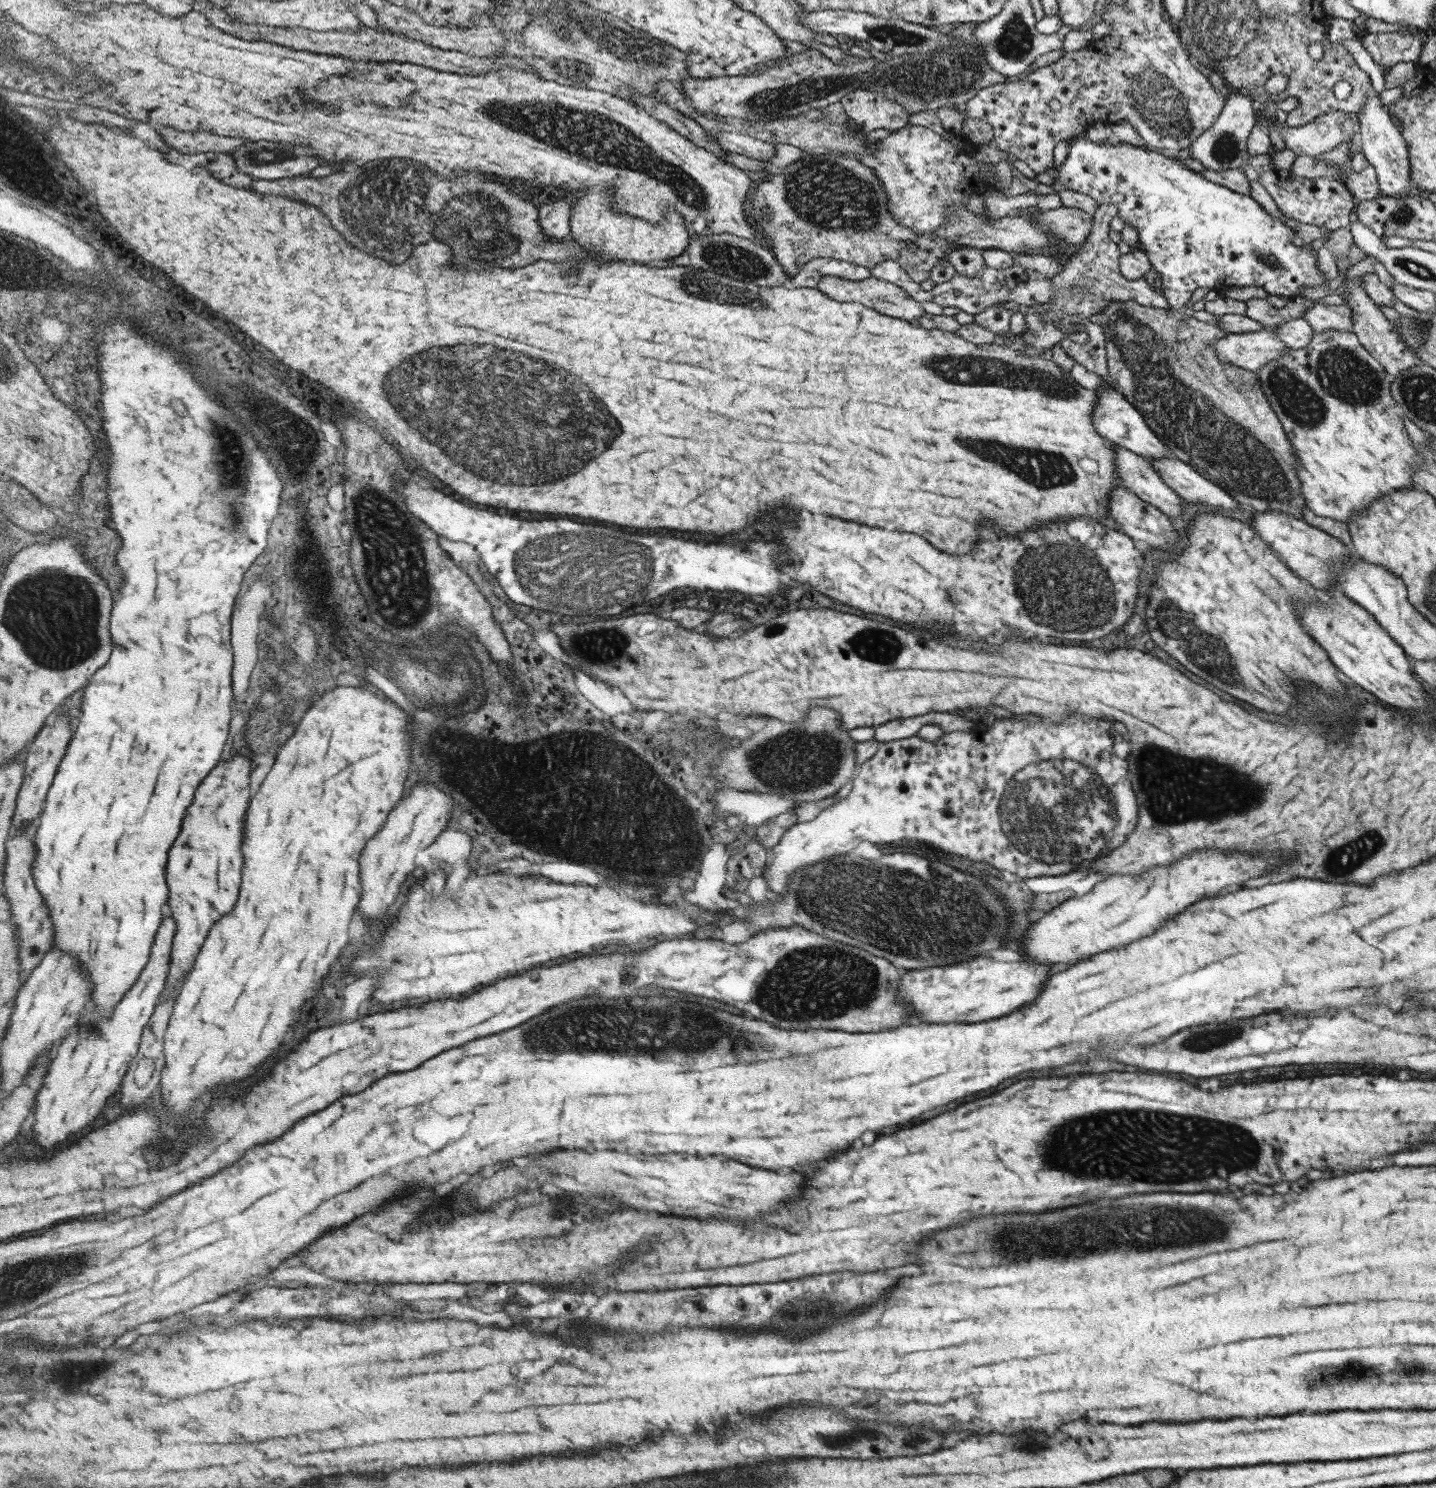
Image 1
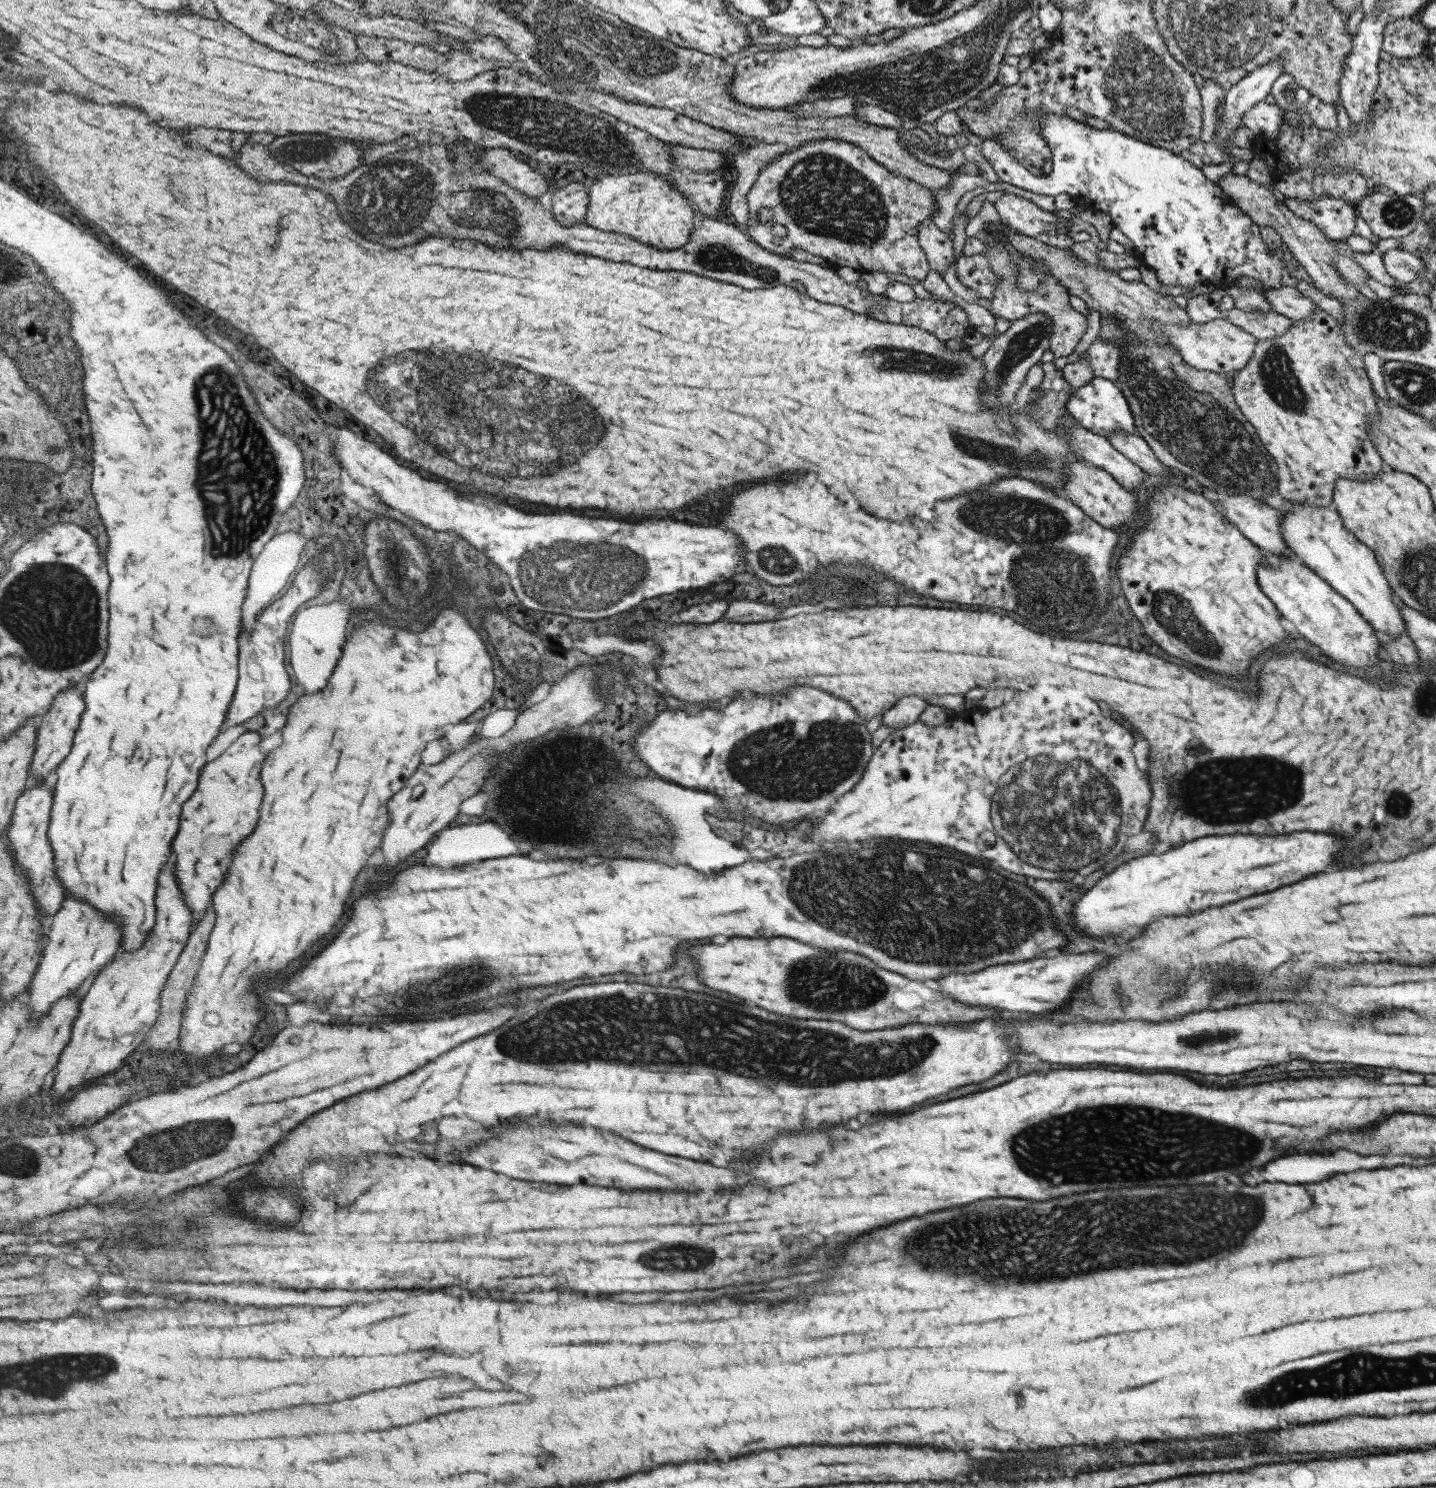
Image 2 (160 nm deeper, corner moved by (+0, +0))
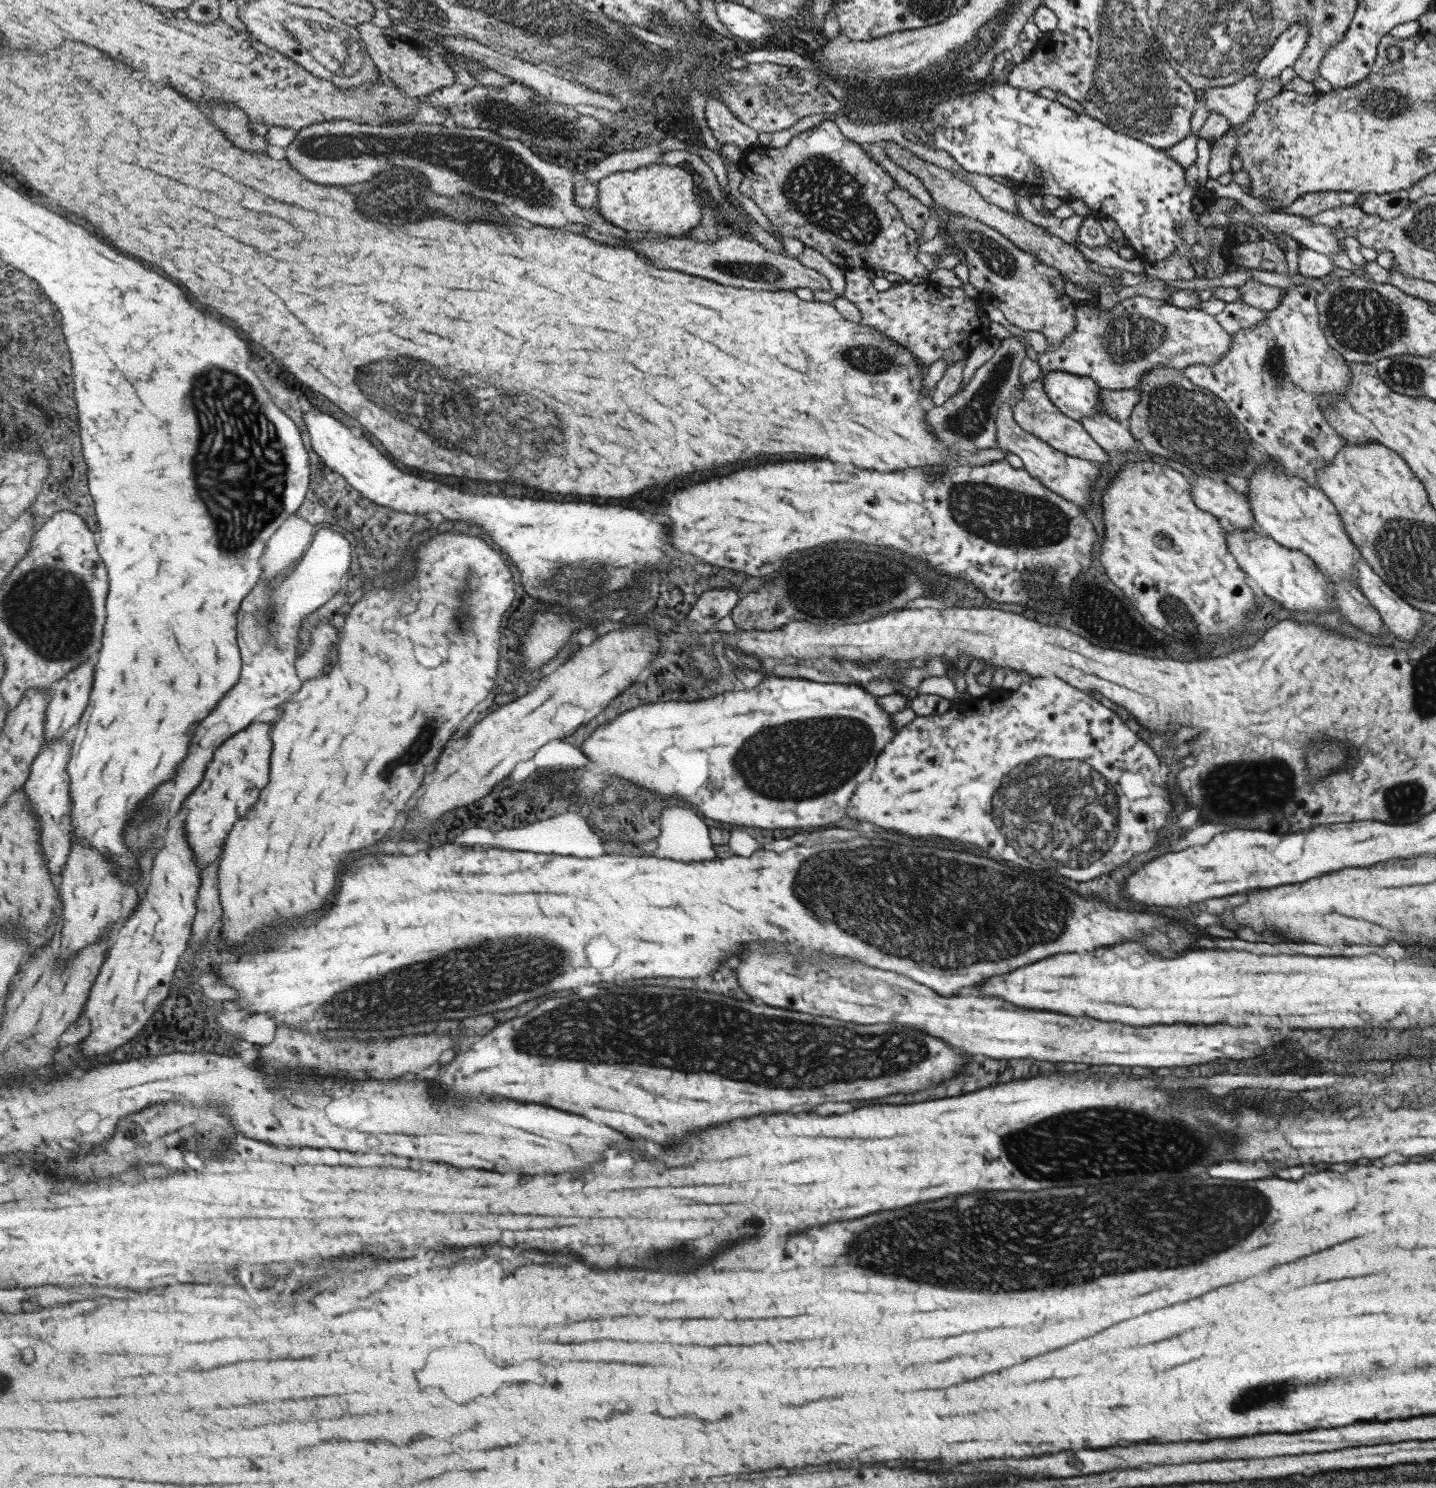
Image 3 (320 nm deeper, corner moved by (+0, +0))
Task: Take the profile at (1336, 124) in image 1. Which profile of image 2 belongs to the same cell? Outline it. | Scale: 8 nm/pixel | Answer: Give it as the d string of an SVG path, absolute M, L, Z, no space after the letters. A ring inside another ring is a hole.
M1256 102L1248 108L1242 115L1241 120L1245 128L1249 128L1255 136L1265 135L1271 140L1279 136L1279 125L1284 111L1279 106Z

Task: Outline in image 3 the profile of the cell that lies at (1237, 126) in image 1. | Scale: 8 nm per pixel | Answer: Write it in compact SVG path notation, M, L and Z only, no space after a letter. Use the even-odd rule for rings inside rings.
M1295 21L1275 39L1253 72L1260 84L1265 79L1279 76L1279 72L1283 68L1291 66L1298 59L1306 45L1307 35L1307 27L1299 21Z

